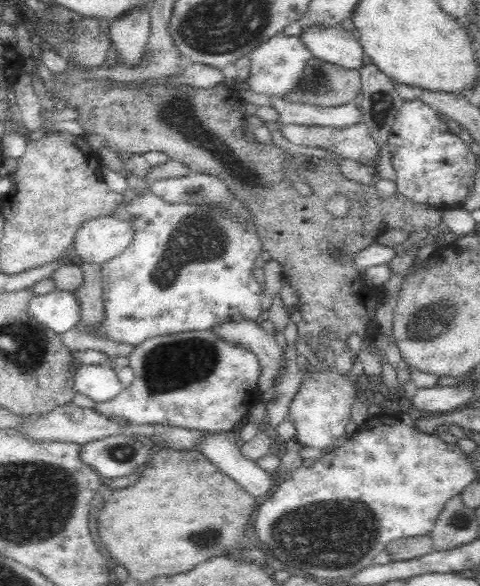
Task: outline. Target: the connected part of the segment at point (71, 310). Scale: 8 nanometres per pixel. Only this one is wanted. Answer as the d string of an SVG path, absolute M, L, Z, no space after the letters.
M55 289L36 295L28 303L26 311L41 326L47 326L55 333L63 334L81 323L80 305L74 292Z

